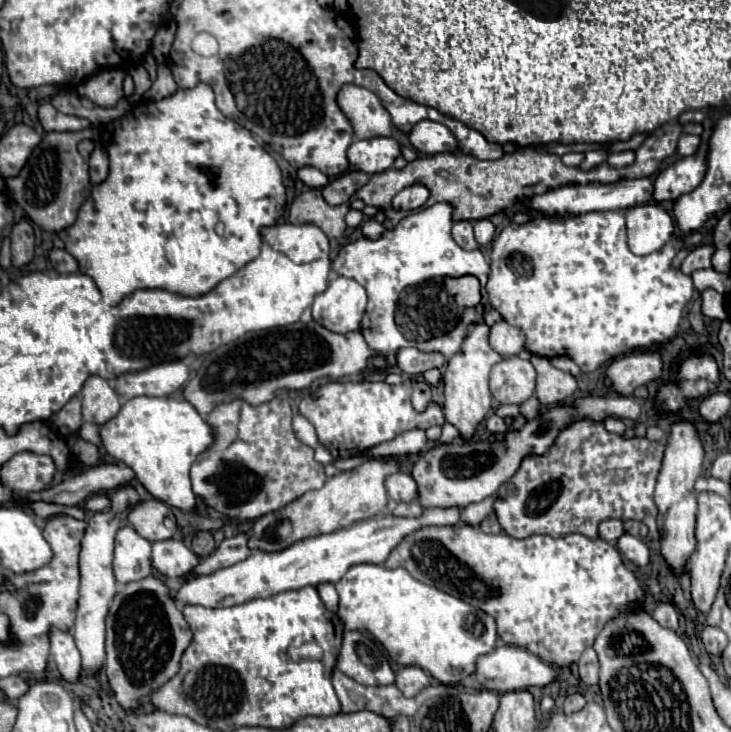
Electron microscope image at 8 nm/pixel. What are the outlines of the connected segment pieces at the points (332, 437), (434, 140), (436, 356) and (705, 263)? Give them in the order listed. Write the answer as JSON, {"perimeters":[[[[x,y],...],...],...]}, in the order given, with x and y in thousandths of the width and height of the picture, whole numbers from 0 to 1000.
{"perimeters":[[[[553,518],[547,526],[531,526],[525,520],[451,520],[421,537],[410,548],[408,559],[432,583],[435,602],[457,622],[457,627],[471,622],[492,622],[558,586],[607,581],[607,564],[599,551],[585,551],[580,564],[572,564],[564,556],[564,529],[564,518]]],[[[585,163],[566,171],[561,179],[561,195],[569,206],[583,212],[627,206],[627,190],[618,184],[618,179],[610,171]]],[[[550,474],[550,477],[544,477],[539,504],[553,507],[558,512],[575,512],[591,501],[602,504],[602,501],[607,501],[607,496],[610,496],[610,488],[605,482],[583,482],[569,474]]],[[[960,335],[960,337],[949,340],[949,343],[933,357],[930,370],[938,373],[938,376],[947,376],[949,370],[969,367],[969,365],[971,365],[971,351],[974,351],[974,346],[977,346],[977,337],[971,337],[971,335]]]]}

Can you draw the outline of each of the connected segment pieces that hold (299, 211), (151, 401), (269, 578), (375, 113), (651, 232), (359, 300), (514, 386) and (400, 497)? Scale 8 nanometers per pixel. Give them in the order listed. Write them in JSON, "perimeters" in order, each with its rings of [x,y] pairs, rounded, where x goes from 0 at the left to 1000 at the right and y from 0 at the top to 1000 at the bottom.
{"perimeters":[[[[421,258],[410,264],[397,280],[397,305],[427,305],[435,307],[449,324],[468,324],[473,314],[472,296],[479,287],[480,273],[475,277],[451,281],[438,258]]],[[[235,542],[175,545],[161,567],[137,583],[137,597],[142,613],[159,630],[172,633],[213,682],[249,698],[263,698],[268,693],[260,639],[265,627],[290,608],[293,589],[257,548]]],[[[580,695],[577,706],[523,706],[509,712],[487,714],[476,723],[465,723],[449,731],[421,734],[389,753],[380,755],[358,755],[347,753],[334,766],[298,777],[295,783],[265,788],[254,794],[246,807],[238,813],[238,821],[246,827],[282,827],[282,829],[315,829],[328,827],[353,816],[372,816],[378,810],[394,805],[413,805],[419,799],[435,796],[462,796],[468,786],[490,769],[525,769],[534,753],[564,725],[585,717],[627,717],[629,714],[629,695]]],[[[468,116],[468,122],[460,130],[460,138],[468,154],[482,168],[487,190],[534,184],[536,179],[534,154],[528,152],[514,127],[490,116]]],[[[885,277],[856,288],[856,313],[862,343],[867,348],[886,348],[919,324],[922,305],[900,277]]],[[[476,378],[451,384],[449,395],[430,406],[427,433],[440,447],[457,455],[479,455],[492,449],[501,422],[501,398],[492,387]]],[[[695,488],[676,499],[670,507],[670,534],[687,553],[717,551],[728,542],[733,529],[733,504],[725,493],[711,488]]],[[[544,643],[536,646],[534,652],[528,652],[528,671],[534,676],[534,682],[544,684],[544,687],[561,687],[566,682],[572,682],[572,665],[569,657],[564,654],[564,649]]]]}

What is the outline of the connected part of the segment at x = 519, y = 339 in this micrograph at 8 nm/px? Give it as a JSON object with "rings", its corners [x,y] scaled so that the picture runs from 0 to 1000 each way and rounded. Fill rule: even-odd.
{"rings":[[[684,439],[673,444],[670,449],[670,471],[679,482],[695,488],[695,485],[709,485],[717,477],[717,455],[709,447],[695,444],[692,439]]]}

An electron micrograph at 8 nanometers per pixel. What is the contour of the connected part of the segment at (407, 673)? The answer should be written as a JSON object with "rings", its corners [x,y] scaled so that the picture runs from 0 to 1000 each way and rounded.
{"rings":[[[550,911],[542,919],[542,939],[550,944],[553,952],[566,952],[585,936],[588,936],[588,925],[575,911]]]}

